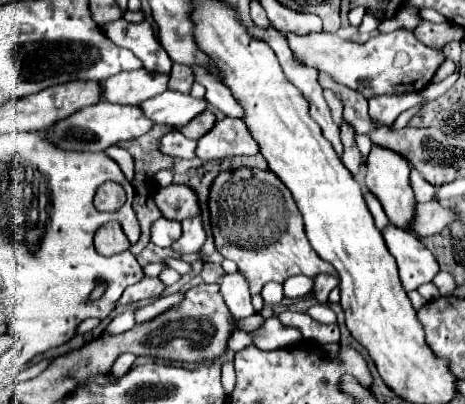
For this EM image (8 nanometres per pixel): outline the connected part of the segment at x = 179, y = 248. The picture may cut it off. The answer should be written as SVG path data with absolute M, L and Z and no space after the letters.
M193 216L189 220L183 220L183 236L171 246L179 254L191 254L199 252L205 244L205 230L201 216Z

